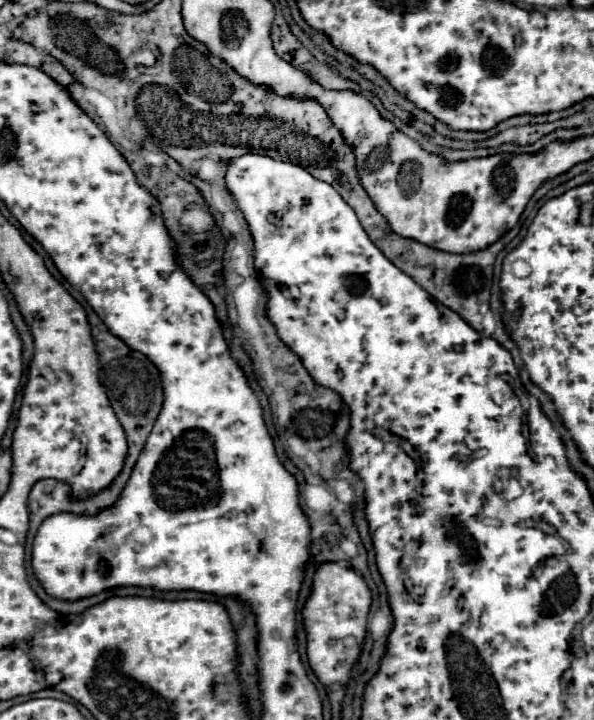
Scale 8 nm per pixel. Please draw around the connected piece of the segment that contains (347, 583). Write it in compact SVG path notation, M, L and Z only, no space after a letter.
M338 563L318 565L316 589L312 589L302 614L308 643L308 663L324 687L344 687L348 683L350 669L358 659L364 641L370 601L372 593L354 569L342 567Z

